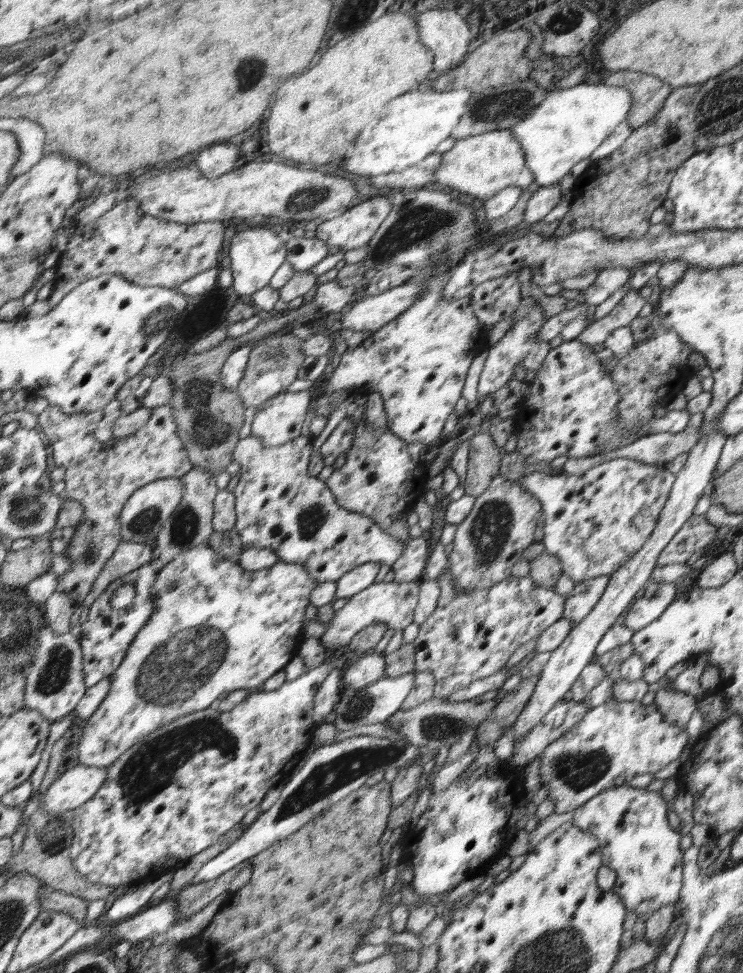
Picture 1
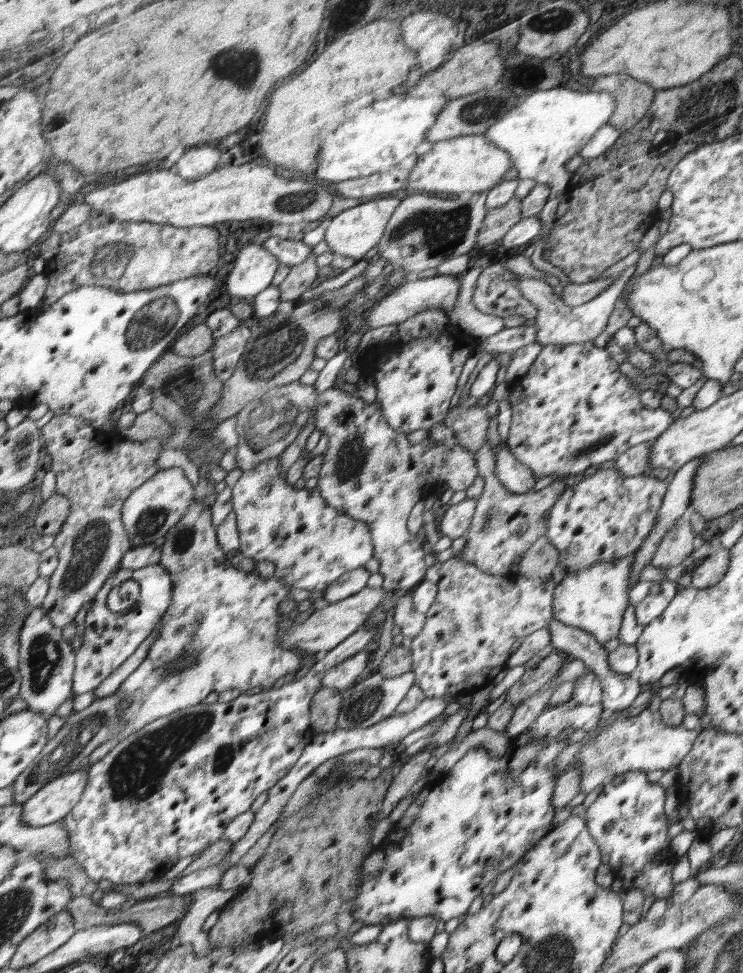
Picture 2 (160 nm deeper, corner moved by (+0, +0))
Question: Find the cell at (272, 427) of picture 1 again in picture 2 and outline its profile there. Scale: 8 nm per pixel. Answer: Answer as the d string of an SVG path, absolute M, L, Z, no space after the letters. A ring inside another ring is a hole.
M291 382L272 388L252 409L242 408L242 412L236 462L242 471L282 455L313 414L315 428L328 436L316 487L331 508L369 525L374 556L380 561L379 572L384 578L381 587L411 591L422 581L428 566L424 554L414 554L420 550L420 542L412 544L414 536L406 532L408 514L418 500L436 488L458 492L472 486L477 464L472 453L459 445L448 450L430 437L410 446L407 434L388 423L377 400L366 404L334 386L317 393L314 385Z

